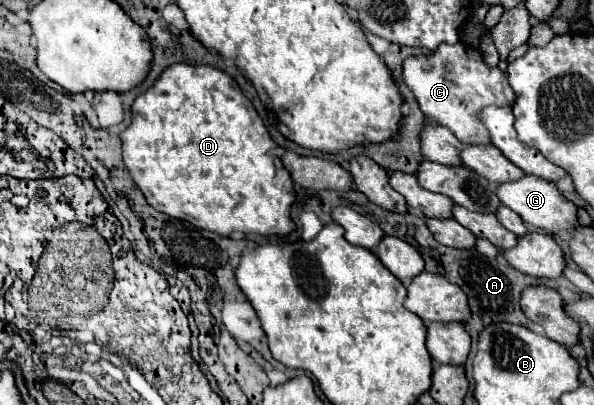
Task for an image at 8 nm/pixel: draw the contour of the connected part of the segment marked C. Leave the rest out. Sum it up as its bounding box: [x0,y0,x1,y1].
[402,43,516,145]

